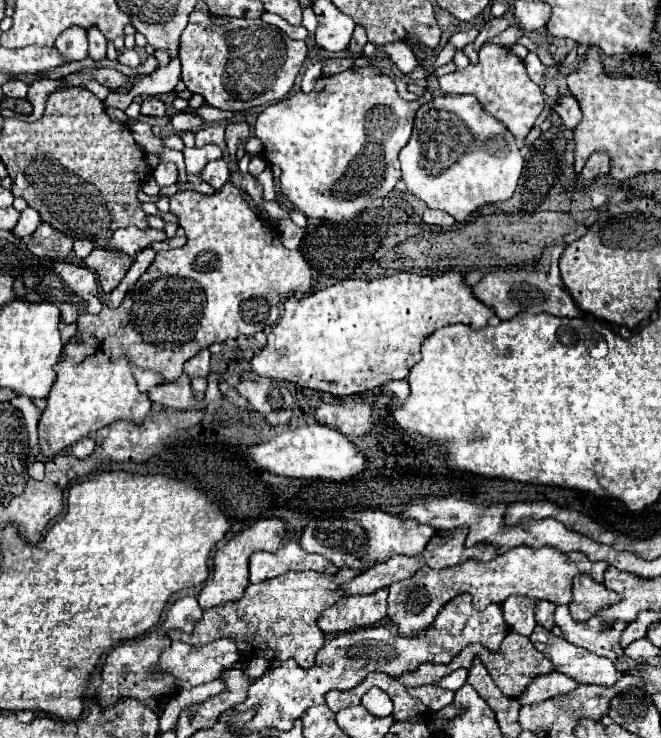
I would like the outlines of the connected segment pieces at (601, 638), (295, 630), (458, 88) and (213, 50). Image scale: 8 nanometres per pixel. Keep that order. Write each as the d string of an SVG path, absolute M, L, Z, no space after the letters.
M557 605L555 623L561 627L563 637L569 643L575 643L577 647L583 647L601 657L609 657L619 671L625 673L631 669L639 669L639 663L621 655L621 647L617 645L617 635L613 635L613 629L623 631L629 623L613 623L613 627L605 627L605 623L601 623L601 619L597 617L591 617L585 623L577 623L571 619L567 605Z
M347 567L339 569L335 575L323 575L323 573L313 573L313 571L309 571L309 573L285 573L285 575L279 575L275 579L267 579L263 583L249 585L245 589L245 595L241 599L225 603L225 605L211 607L211 609L205 609L201 621L195 623L195 629L189 635L183 635L181 631L173 629L173 631L167 631L167 637L171 637L171 639L183 639L187 643L193 641L197 645L205 645L205 643L217 641L221 637L231 637L237 643L237 649L241 651L243 659L245 659L245 655L247 657L261 657L261 651L263 651L263 657L267 661L295 659L299 663L299 667L311 669L315 665L315 653L325 643L325 635L321 633L321 629L317 625L317 619L319 619L319 615L327 607L335 605L335 601L343 597L341 587L347 581L351 581L357 573L361 573L361 571L353 571L353 569L347 569Z
M485 43L479 51L479 61L475 65L467 65L461 71L449 73L439 77L443 93L449 95L475 95L483 109L497 117L501 123L509 127L509 131L517 139L517 147L521 149L525 145L525 137L529 135L535 119L543 111L543 91L537 83L533 83L527 75L525 65L517 55L511 53L511 49Z
M199 1L181 35L183 83L191 93L199 93L211 107L247 111L283 99L307 57L305 41L289 39L281 29L261 19L215 17Z

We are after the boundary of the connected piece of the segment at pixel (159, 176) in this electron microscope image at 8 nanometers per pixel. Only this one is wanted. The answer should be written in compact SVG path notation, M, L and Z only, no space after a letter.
M161 163L153 169L153 179L159 187L169 187L177 183L177 167L175 163Z

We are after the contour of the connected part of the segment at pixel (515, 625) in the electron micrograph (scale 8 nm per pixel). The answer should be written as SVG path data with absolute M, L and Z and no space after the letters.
M509 597L503 603L503 613L508 628L519 635L531 635L535 621L535 601L533 597Z

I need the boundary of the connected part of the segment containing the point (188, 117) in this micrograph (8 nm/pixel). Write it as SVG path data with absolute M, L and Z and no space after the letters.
M183 111L183 113L173 115L173 117L171 117L171 123L173 123L173 127L181 133L181 131L197 131L205 121L203 121L199 115L195 115L195 113Z

